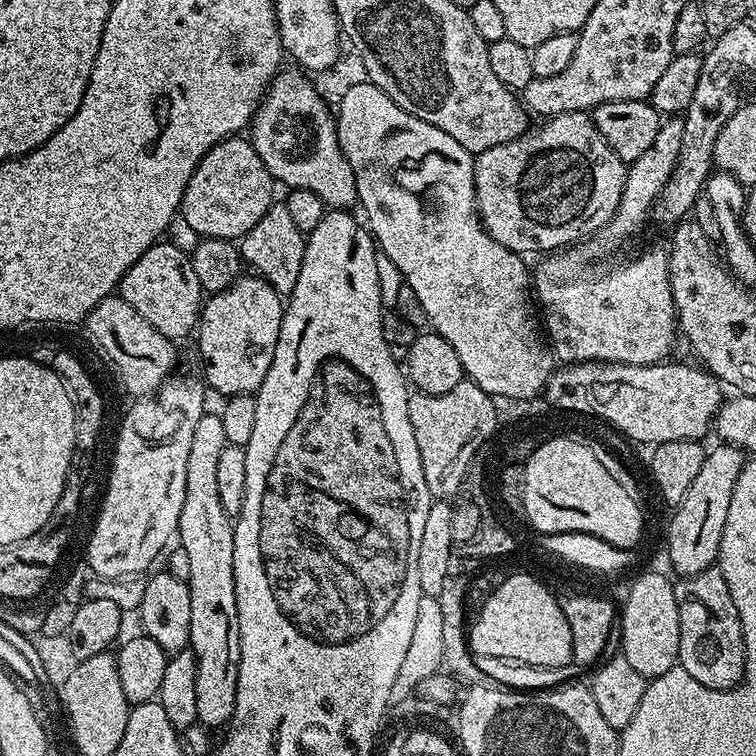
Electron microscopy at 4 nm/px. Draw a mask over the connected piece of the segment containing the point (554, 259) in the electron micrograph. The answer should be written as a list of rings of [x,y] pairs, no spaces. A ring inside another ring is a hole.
[[[572,246],[545,255],[541,259],[544,261],[534,268],[534,296],[539,307],[540,304],[544,307],[542,328],[555,359],[565,365],[585,364],[591,360],[611,364],[661,363],[672,343],[678,340],[676,303],[670,286],[667,251],[663,247],[652,248],[633,260],[603,268],[592,261],[596,256],[594,249],[580,247],[584,246]]]

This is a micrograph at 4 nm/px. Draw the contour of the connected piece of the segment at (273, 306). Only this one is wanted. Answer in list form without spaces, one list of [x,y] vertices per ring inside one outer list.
[[[255,274],[241,275],[226,290],[209,295],[200,309],[200,323],[195,333],[200,347],[200,364],[204,367],[202,379],[209,389],[221,392],[221,397],[246,396],[255,393],[270,370],[274,358],[274,346],[278,346],[278,330],[282,330],[285,301],[267,282]]]

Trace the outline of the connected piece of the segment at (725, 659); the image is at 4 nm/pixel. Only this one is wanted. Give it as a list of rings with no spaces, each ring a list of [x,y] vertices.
[[[719,567],[677,579],[672,589],[680,619],[678,664],[684,675],[702,688],[726,690],[736,687],[744,679],[744,635],[738,606],[734,606],[734,598],[730,598],[730,586],[726,586],[726,578],[722,578]]]

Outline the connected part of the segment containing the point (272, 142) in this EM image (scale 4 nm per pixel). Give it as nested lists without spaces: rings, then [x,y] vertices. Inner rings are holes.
[[[295,71],[277,72],[256,107],[250,125],[254,150],[258,150],[258,158],[270,170],[273,181],[281,180],[285,189],[314,190],[329,209],[351,209],[351,204],[358,200],[356,175],[344,156],[336,130],[337,117],[316,93],[315,86],[307,80],[309,77],[303,71]]]

